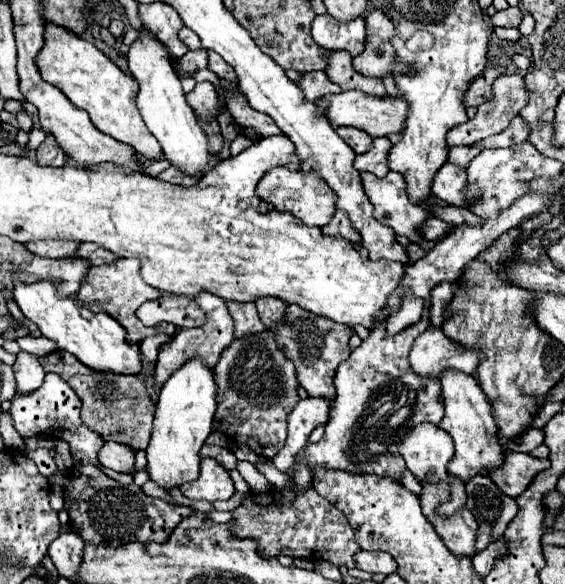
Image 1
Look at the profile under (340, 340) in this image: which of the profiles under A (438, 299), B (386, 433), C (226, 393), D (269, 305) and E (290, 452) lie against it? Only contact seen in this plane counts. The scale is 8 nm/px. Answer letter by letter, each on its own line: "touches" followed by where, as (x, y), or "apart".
A: apart
B: touches (335, 375)
C: touches (286, 357)
D: touches (282, 318)
E: touches (321, 397)

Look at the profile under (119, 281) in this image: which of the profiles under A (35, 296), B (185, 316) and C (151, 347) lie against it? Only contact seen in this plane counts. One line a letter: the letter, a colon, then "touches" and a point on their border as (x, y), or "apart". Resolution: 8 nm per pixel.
A: touches (108, 315)
B: touches (147, 325)
C: touches (154, 334)

